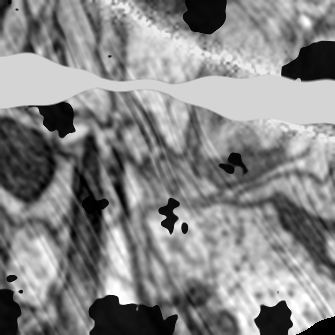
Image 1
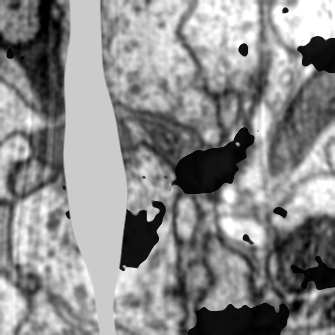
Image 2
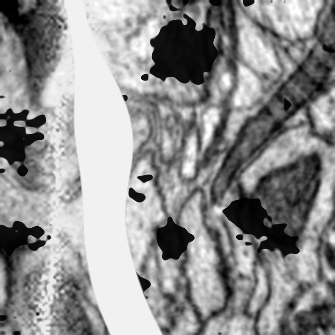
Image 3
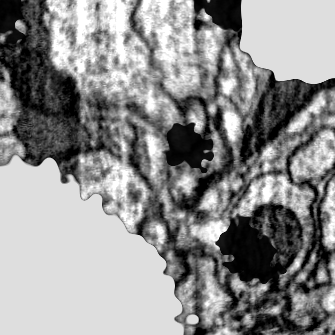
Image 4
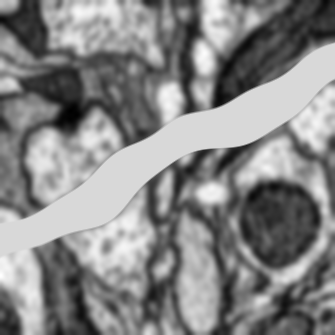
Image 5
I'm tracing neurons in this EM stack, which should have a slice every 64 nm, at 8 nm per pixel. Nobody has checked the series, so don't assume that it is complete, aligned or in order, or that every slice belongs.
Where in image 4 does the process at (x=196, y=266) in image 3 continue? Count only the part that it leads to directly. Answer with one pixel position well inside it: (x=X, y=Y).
(x=197, y=303)

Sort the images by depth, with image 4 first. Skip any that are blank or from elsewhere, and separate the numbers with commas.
4, 2, 5, 1, 3

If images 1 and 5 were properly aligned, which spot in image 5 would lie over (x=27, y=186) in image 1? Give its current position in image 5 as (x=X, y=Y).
(x=293, y=198)

